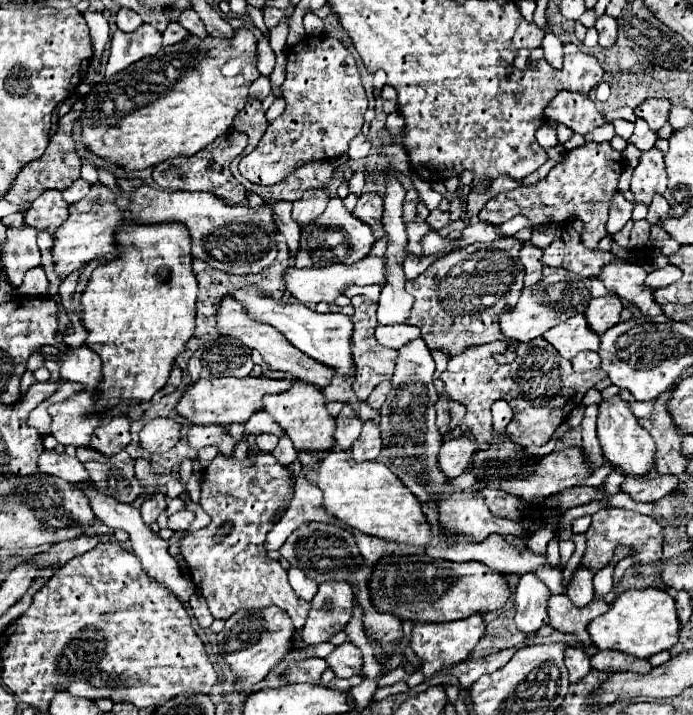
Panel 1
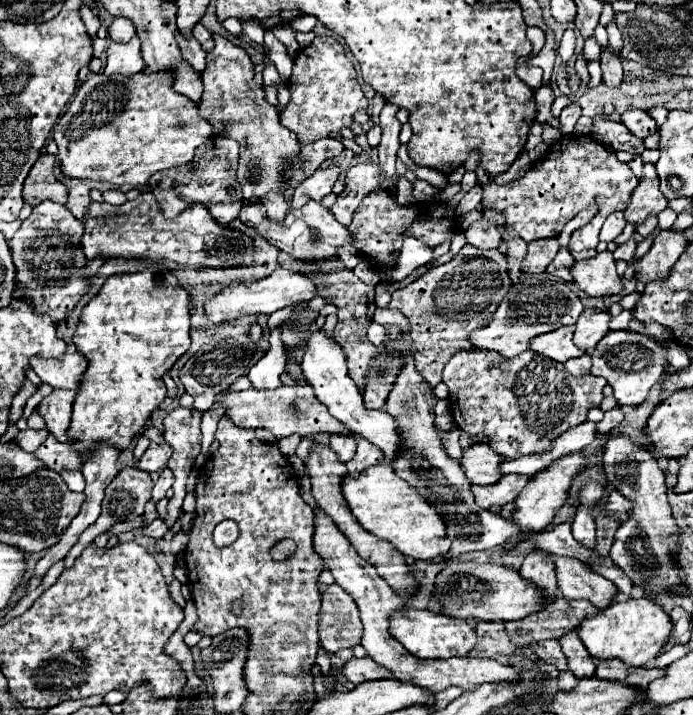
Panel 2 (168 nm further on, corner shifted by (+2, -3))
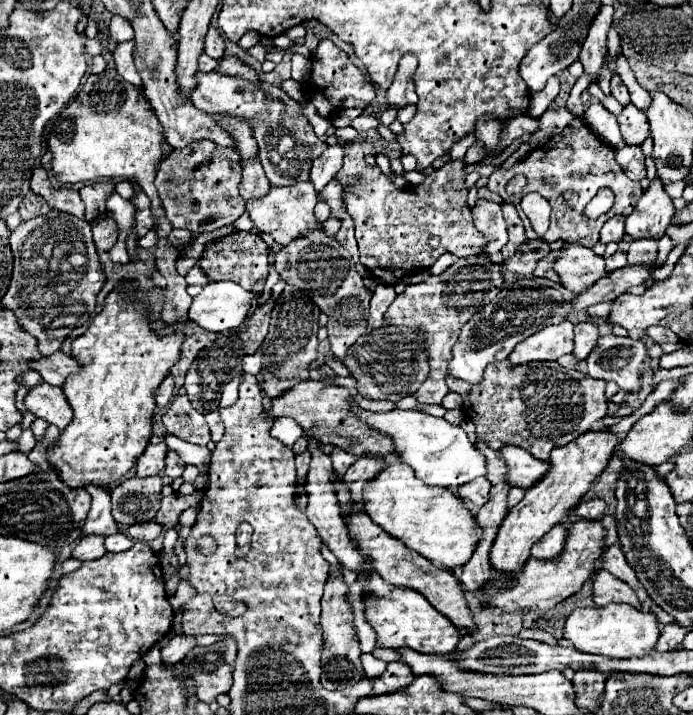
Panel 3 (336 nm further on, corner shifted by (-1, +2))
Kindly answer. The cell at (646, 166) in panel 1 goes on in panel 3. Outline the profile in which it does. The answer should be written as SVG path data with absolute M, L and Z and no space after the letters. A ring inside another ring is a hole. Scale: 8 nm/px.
M654 178L640 196L636 210L626 216L626 232L632 238L660 238L674 212L672 198L666 194L660 178Z

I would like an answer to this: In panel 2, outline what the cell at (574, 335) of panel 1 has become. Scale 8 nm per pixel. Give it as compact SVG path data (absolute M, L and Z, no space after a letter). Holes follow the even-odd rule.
M573 325L559 327L555 331L549 331L549 333L543 333L535 339L531 339L529 349L535 351L537 355L549 357L549 359L559 361L559 363L565 363L571 357L583 355L583 351L577 349L573 343Z

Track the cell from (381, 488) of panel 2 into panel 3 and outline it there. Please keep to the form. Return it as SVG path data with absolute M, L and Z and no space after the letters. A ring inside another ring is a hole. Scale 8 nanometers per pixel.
M404 462L390 464L376 478L368 480L362 496L364 510L374 524L444 570L466 564L482 536L482 528L476 524L472 508L466 502L456 498L448 488L420 482Z

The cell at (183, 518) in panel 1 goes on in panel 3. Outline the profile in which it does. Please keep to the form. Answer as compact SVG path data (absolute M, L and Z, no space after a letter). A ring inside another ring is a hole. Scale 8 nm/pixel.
M150 520L150 522L140 522L140 524L132 524L128 528L128 536L134 540L142 540L142 542L150 542L154 538L158 538L164 532L164 526Z

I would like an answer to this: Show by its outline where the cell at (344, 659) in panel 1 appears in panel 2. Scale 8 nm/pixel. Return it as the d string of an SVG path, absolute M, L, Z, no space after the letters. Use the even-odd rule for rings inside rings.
M371 657L363 659L353 659L349 661L341 673L355 685L365 683L365 681L375 681L375 679L393 679L393 673L381 665L377 665Z

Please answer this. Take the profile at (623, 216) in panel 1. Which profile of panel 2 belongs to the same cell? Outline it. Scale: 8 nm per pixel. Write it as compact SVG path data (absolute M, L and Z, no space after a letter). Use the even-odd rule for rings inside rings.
M617 211L617 213L613 213L613 215L609 215L607 217L607 221L603 223L603 227L601 227L601 233L599 233L599 239L601 241L605 241L605 243L611 243L617 235L621 235L621 231L623 231L623 227L625 227L627 223L625 223L625 217L623 217L623 213L621 211Z

